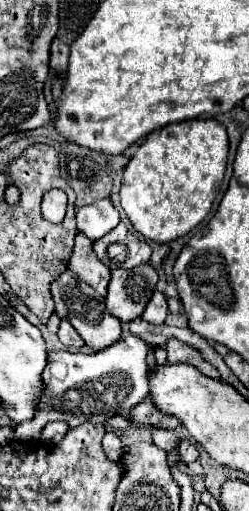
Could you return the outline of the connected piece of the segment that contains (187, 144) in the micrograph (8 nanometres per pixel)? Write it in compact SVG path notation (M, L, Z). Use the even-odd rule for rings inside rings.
M189 119L181 123L169 123L149 133L145 143L129 159L121 185L121 207L129 217L131 225L135 227L135 231L149 241L169 243L175 241L177 237L187 235L195 225L199 225L211 211L213 199L223 181L227 153L229 153L227 129L215 119Z

